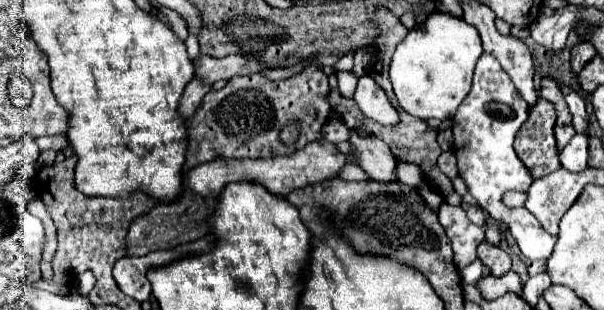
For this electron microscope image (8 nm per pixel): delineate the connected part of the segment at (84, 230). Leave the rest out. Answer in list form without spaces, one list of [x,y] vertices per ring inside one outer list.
[[[67,156],[63,162],[43,166],[37,176],[37,194],[47,206],[47,212],[55,222],[59,238],[59,246],[51,262],[55,276],[59,276],[59,270],[85,272],[93,268],[113,268],[115,260],[127,256],[127,232],[131,222],[137,216],[147,214],[153,206],[157,206],[157,200],[141,192],[135,192],[135,196],[127,200],[93,198],[81,194],[73,184],[75,164],[77,156]]]

